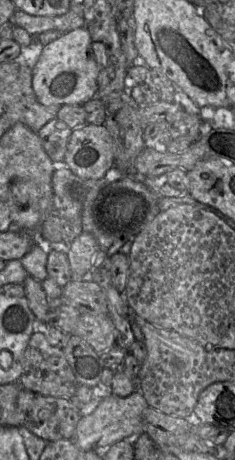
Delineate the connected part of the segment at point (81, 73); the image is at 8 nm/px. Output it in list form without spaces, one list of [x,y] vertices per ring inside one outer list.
[[[83,26],[60,35],[43,47],[32,68],[32,87],[37,100],[43,105],[83,105],[97,94],[97,76],[90,33]]]

